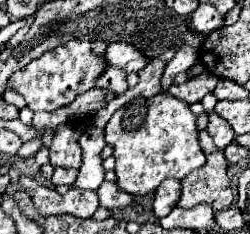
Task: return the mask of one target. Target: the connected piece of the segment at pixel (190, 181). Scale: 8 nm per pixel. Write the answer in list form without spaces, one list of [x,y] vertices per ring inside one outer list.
[[[203,130],[199,134],[199,144],[207,162],[203,168],[191,172],[181,180],[181,208],[193,208],[197,204],[209,204],[213,210],[225,210],[233,202],[231,180],[227,176],[229,162],[223,150],[215,148],[211,136]]]

